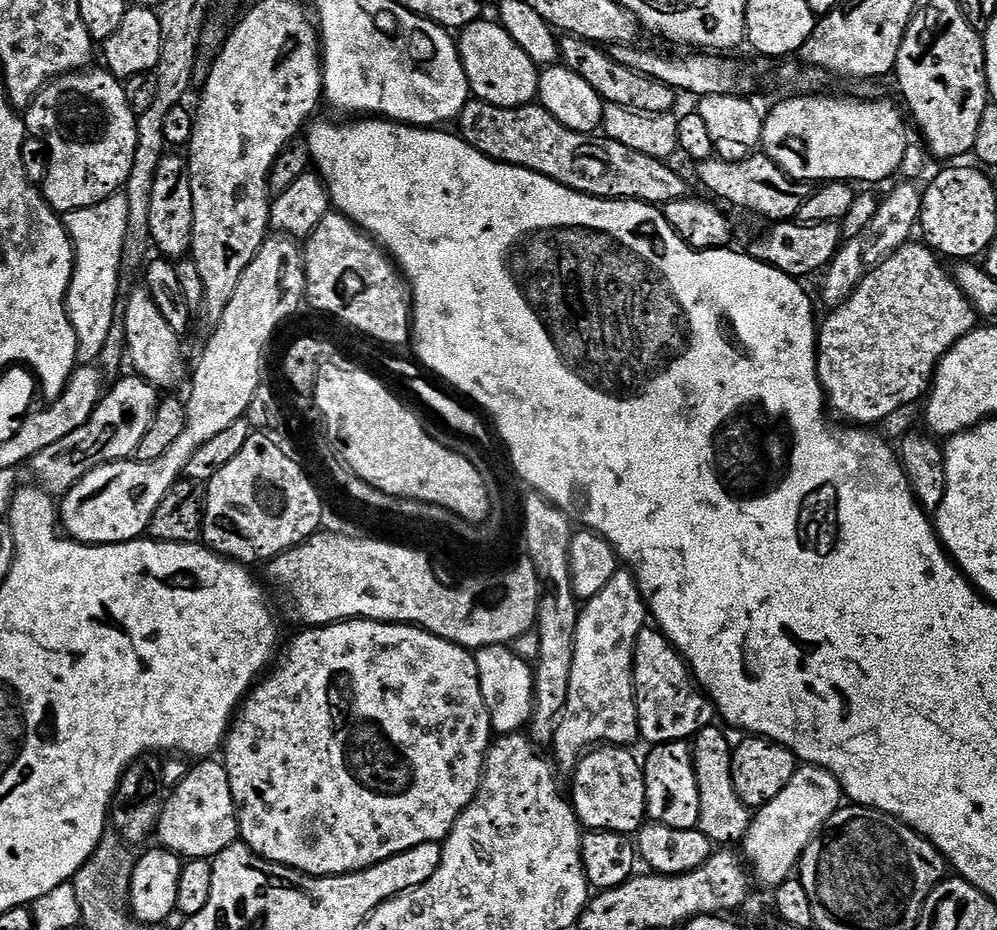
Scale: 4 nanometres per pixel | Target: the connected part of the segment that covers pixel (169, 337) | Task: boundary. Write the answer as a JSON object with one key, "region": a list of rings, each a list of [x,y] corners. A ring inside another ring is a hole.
{"region":[[[147,287],[133,288],[127,293],[126,300],[128,302],[124,306],[122,323],[128,335],[126,360],[130,368],[132,364],[131,371],[162,390],[176,388],[183,380],[185,383],[184,352],[180,349],[181,333],[176,332],[174,326],[170,326],[170,322],[166,322],[162,310],[158,310],[158,302],[154,302]]]}

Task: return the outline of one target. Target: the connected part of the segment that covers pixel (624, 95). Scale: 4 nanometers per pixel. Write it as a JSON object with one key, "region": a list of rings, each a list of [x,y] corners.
{"region":[[[565,35],[560,40],[560,60],[563,67],[574,70],[574,74],[579,74],[583,80],[590,82],[590,86],[598,90],[605,104],[626,106],[639,112],[672,112],[675,109],[678,99],[676,89],[666,86],[666,82],[646,78],[646,74],[638,74],[622,66],[622,62],[615,60],[601,45],[591,44],[589,40],[579,40],[576,36]]]}

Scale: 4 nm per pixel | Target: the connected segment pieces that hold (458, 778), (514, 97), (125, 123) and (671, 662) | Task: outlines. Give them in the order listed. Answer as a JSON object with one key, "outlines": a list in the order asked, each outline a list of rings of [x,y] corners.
{"outlines":[[[[340,620],[337,624],[321,624],[318,628],[305,627],[289,642],[288,649],[286,648],[287,644],[275,667],[253,687],[244,703],[240,705],[222,745],[222,763],[230,778],[230,790],[234,794],[236,803],[236,816],[240,819],[240,840],[264,860],[292,868],[295,872],[302,872],[306,876],[344,876],[347,872],[360,872],[364,868],[374,866],[394,854],[402,854],[419,844],[435,844],[444,841],[456,825],[456,820],[468,809],[470,802],[476,796],[476,791],[480,788],[480,780],[484,777],[484,758],[488,755],[488,749],[494,739],[488,707],[482,698],[482,686],[478,678],[475,655],[469,649],[458,646],[454,642],[448,642],[446,638],[438,638],[412,624],[387,624],[377,620]]],[[[481,18],[470,26],[459,29],[458,47],[468,86],[475,99],[503,108],[520,108],[537,99],[540,91],[538,66],[495,19]]],[[[96,67],[68,72],[51,80],[22,116],[27,135],[41,136],[48,143],[48,173],[44,176],[42,191],[45,202],[58,214],[77,212],[117,195],[134,166],[134,150],[138,146],[137,115],[127,104],[125,85],[103,67]]],[[[645,626],[638,634],[632,663],[632,681],[636,691],[640,740],[646,742],[645,745],[675,740],[691,741],[696,733],[713,723],[712,701],[698,687],[680,651],[655,626]]]]}

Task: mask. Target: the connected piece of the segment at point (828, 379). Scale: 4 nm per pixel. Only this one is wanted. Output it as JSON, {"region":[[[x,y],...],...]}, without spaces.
{"region":[[[904,244],[867,272],[860,285],[842,303],[835,305],[825,320],[823,317],[816,345],[818,378],[824,387],[827,407],[845,416],[840,418],[849,425],[879,425],[886,414],[893,413],[898,406],[919,401],[936,375],[936,365],[967,332],[977,327],[975,308],[962,294],[951,271],[939,262],[937,253],[927,244]]]}

